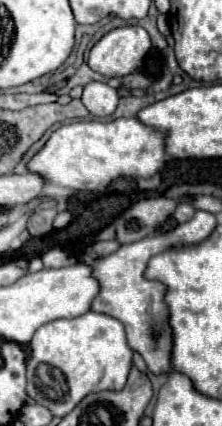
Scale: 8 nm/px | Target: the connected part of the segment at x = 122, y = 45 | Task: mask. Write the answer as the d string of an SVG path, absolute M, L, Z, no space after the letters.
M123 26L105 34L89 52L87 64L105 78L137 72L151 50L151 38L141 26Z

